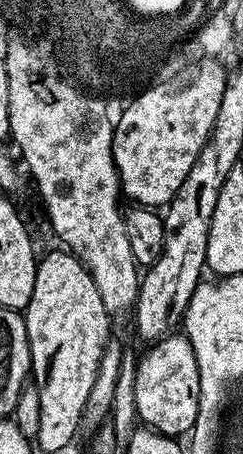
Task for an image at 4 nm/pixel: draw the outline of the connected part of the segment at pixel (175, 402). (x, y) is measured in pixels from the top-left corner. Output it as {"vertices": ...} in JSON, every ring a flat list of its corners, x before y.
{"vertices":[[183,335,165,338,152,346,149,354,142,356,137,362,137,378,135,379,135,403,138,418,148,428,156,433,163,433,166,437,180,438,180,433,188,434,192,430,199,415,199,367,195,359,195,351,191,343]]}

